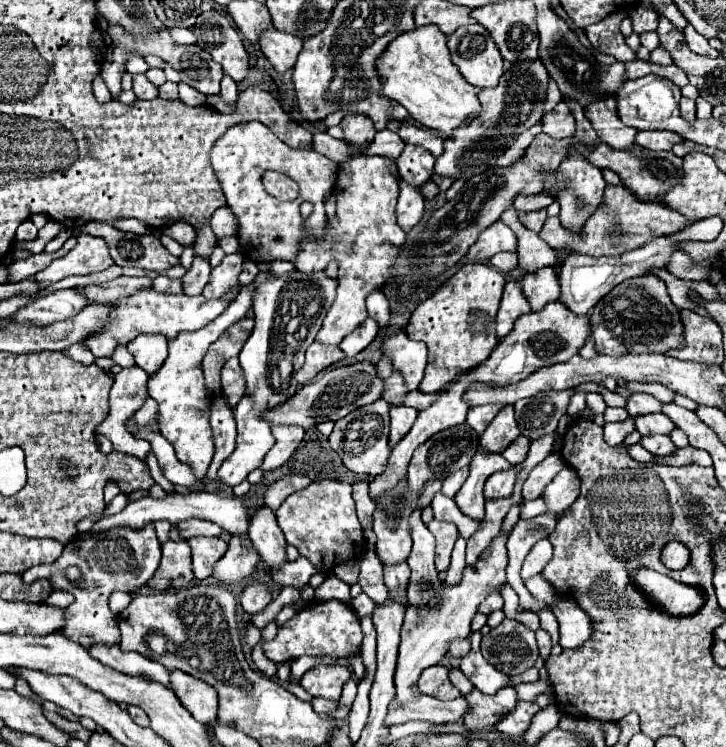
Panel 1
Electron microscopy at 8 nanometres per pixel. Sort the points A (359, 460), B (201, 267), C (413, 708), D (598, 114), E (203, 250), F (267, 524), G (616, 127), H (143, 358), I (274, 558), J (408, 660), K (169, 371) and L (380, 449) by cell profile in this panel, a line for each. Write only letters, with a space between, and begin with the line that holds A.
A L
B
C J
D G
E
F I
H
K

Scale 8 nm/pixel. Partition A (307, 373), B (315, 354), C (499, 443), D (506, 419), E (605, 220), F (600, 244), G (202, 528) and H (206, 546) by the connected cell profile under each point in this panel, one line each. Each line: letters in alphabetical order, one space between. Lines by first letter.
A B
C D
E F
G
H

